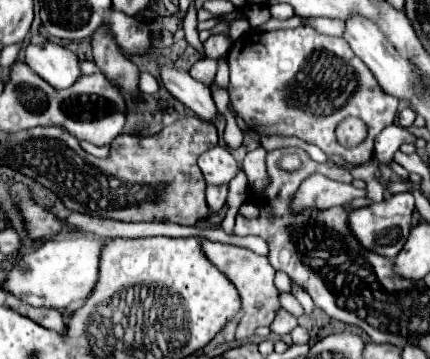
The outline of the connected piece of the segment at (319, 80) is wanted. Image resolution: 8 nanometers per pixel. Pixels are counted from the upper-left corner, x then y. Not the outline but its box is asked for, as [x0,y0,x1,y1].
[228,21,398,165]

